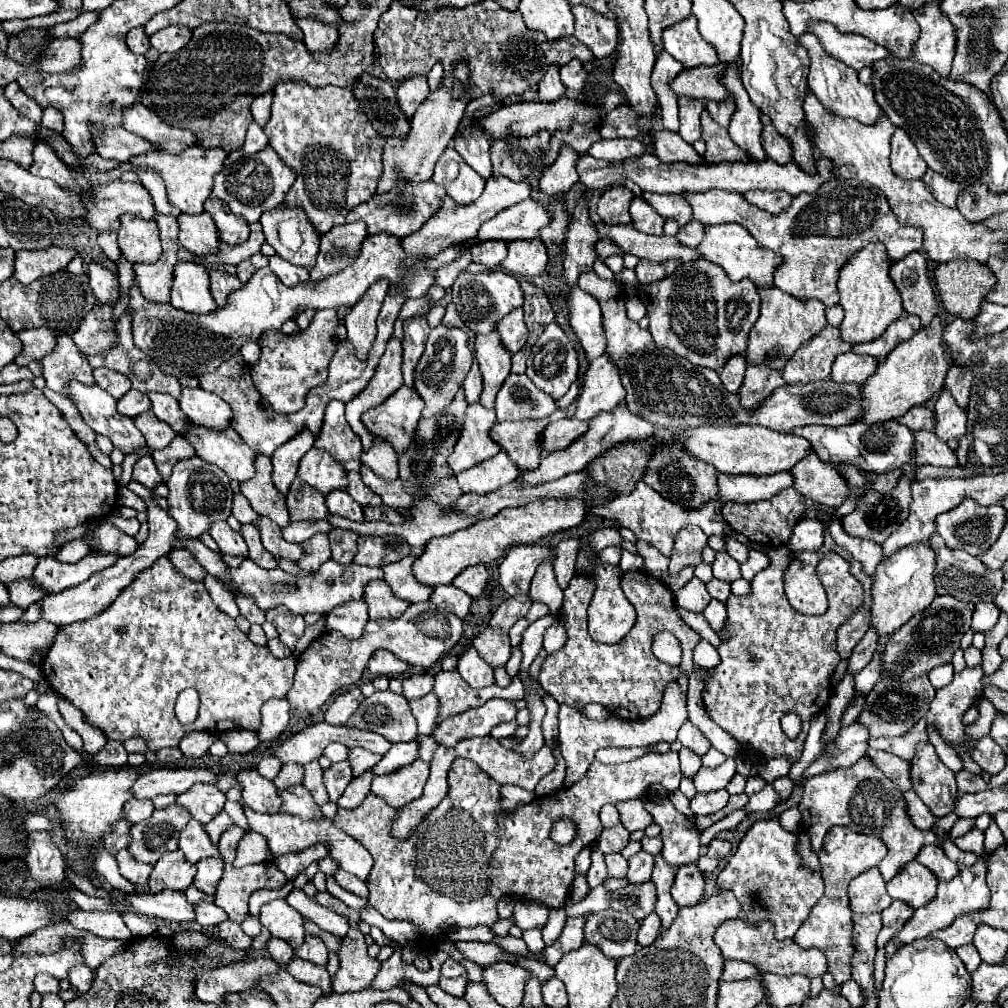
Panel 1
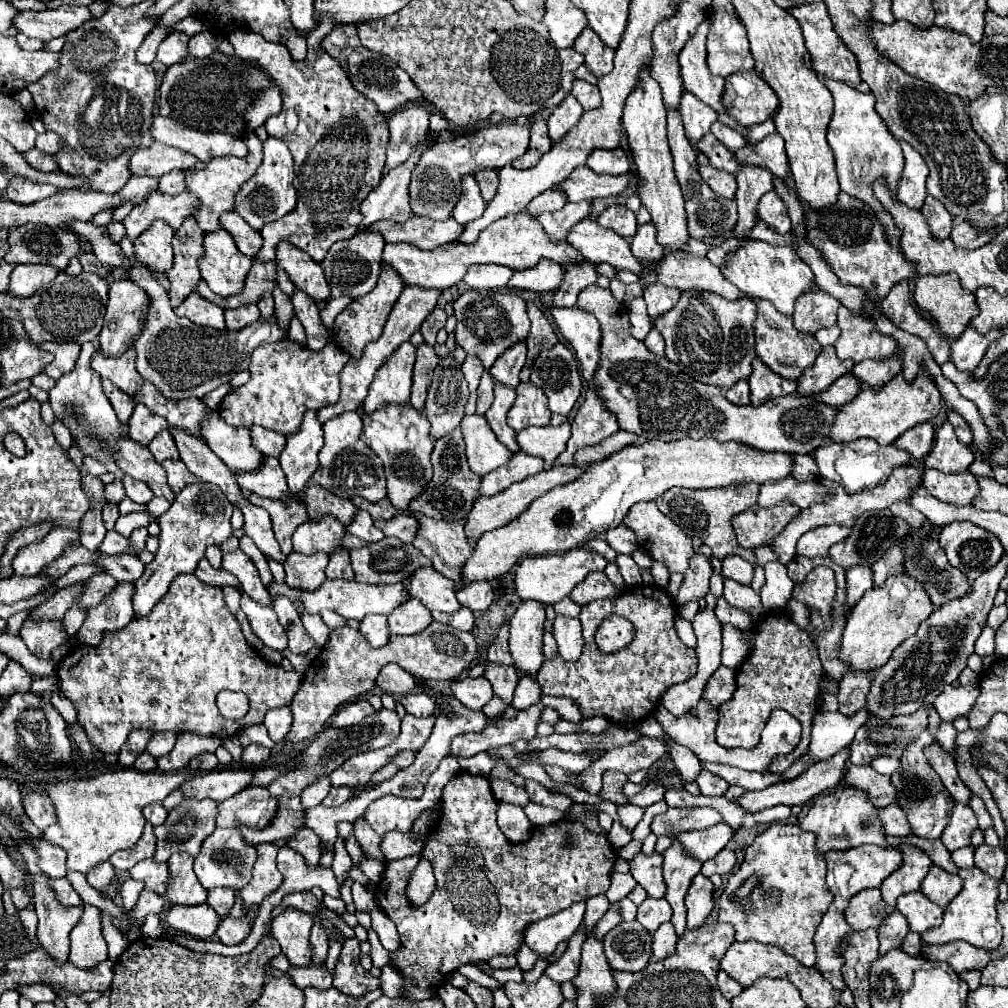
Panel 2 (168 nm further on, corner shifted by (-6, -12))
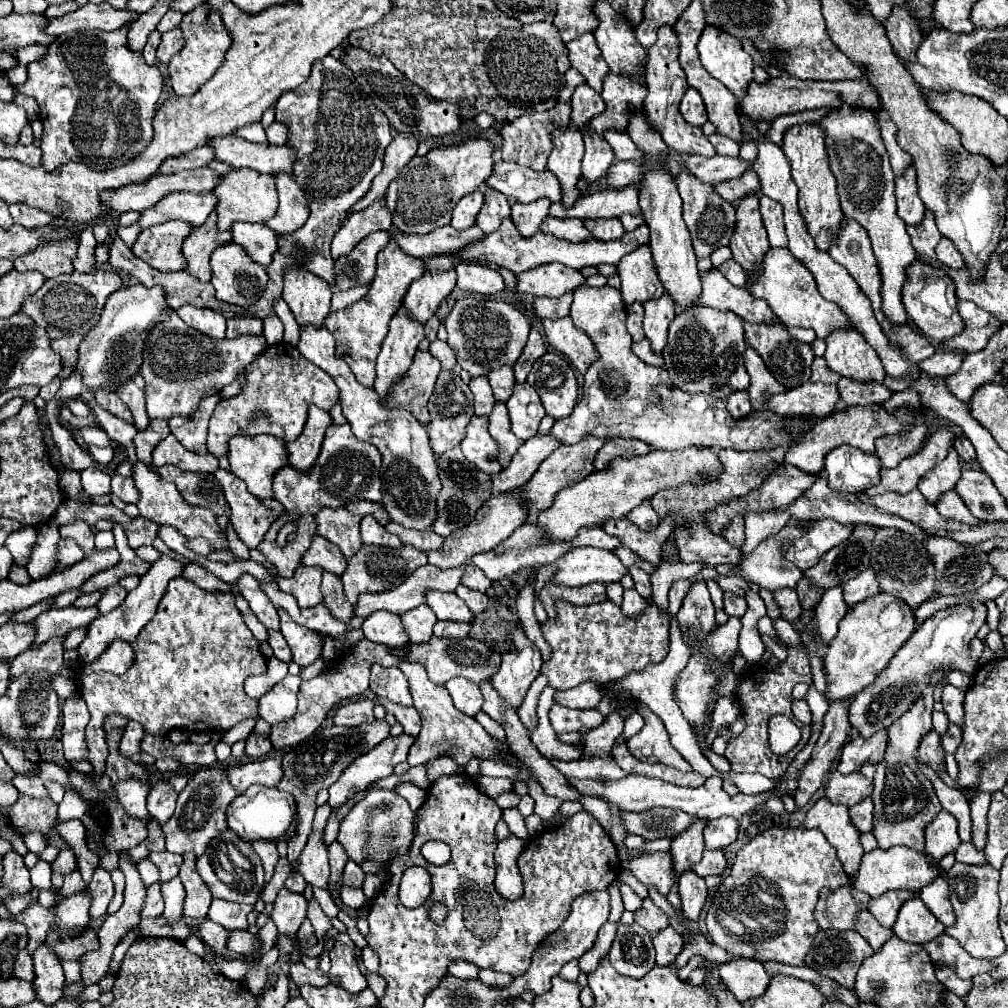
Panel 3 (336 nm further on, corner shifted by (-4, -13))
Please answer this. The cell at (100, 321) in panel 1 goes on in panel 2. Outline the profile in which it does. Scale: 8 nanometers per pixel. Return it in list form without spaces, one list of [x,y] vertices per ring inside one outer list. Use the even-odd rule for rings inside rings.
[[[129,347],[127,353],[119,357],[103,357],[103,353],[95,353],[91,357],[91,367],[105,379],[109,379],[115,387],[123,389],[123,393],[135,397],[143,385],[143,377],[135,369],[135,349]]]

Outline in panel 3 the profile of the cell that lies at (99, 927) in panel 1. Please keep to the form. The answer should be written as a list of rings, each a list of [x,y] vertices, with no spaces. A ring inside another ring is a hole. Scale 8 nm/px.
[[[65,960],[63,970],[67,982],[81,982],[81,960]]]

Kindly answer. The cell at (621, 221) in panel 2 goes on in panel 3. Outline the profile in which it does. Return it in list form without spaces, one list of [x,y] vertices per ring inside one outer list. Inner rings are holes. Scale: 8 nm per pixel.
[[[597,218],[597,220],[585,220],[585,226],[589,232],[599,240],[617,240],[625,234],[625,228],[619,218]]]

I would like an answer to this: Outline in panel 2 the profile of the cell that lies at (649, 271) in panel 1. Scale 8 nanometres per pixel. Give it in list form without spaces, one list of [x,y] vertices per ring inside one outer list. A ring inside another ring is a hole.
[[[655,283],[651,287],[645,289],[643,299],[647,301],[647,313],[651,317],[651,321],[655,321],[657,317],[665,315],[669,309],[673,309],[679,301],[681,291],[673,289],[673,287],[665,287],[661,283]]]

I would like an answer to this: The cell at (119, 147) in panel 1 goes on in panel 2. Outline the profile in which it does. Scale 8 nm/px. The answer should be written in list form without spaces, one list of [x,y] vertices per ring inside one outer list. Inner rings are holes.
[[[153,143],[147,149],[139,149],[131,157],[131,171],[133,175],[149,175],[149,177],[163,177],[173,169],[189,169],[197,163],[197,157],[191,153],[183,153],[171,145]]]

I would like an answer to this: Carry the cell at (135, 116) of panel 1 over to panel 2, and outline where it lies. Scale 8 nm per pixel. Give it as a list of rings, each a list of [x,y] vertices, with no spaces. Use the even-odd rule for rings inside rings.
[[[157,115],[151,127],[155,141],[179,147],[187,153],[193,153],[199,161],[211,161],[225,155],[247,157],[249,149],[241,137],[233,137],[223,131],[197,131],[183,123],[177,123],[171,117]]]

